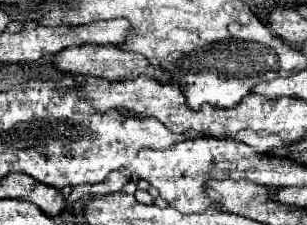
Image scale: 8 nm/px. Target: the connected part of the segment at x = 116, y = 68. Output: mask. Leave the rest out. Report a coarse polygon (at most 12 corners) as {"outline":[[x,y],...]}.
{"outline":[[117,45],[71,46],[55,67],[107,81],[171,75]]}

